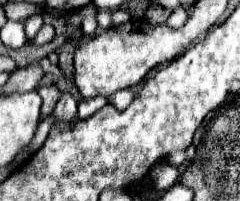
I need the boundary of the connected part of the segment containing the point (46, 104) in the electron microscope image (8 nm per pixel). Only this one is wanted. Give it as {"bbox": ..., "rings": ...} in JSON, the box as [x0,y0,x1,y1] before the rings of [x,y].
{"bbox":[38,84,60,120],"rings":[[[52,84],[52,86],[40,86],[40,88],[38,88],[38,94],[42,96],[42,114],[40,114],[40,118],[44,120],[44,118],[50,116],[50,112],[54,110],[54,106],[56,106],[56,102],[58,102],[58,98],[60,98],[60,92],[58,92],[58,88]]]}

